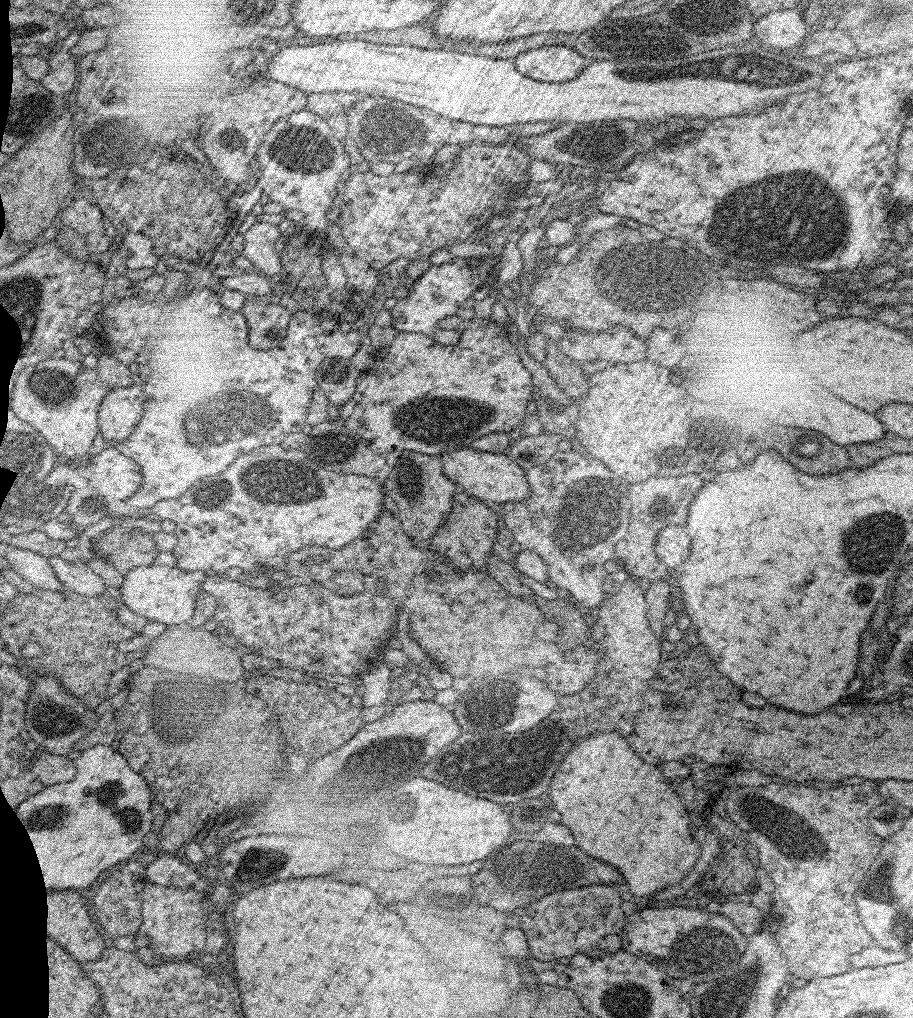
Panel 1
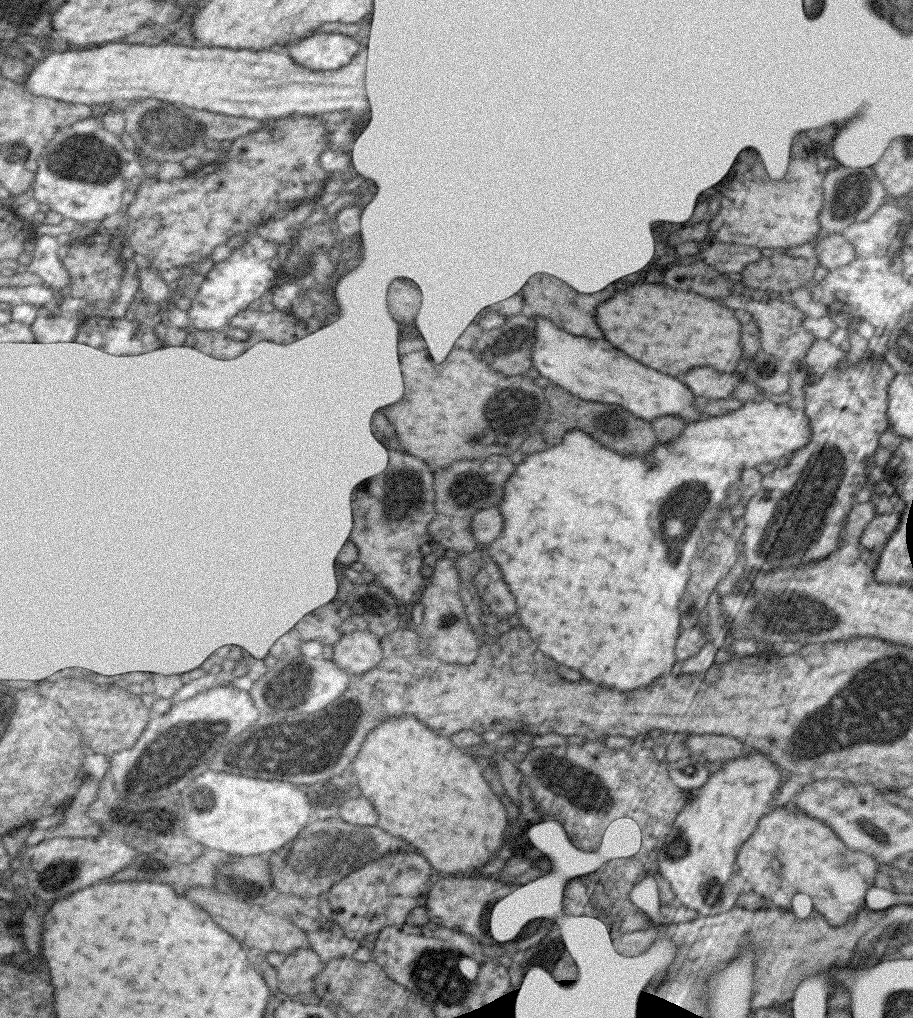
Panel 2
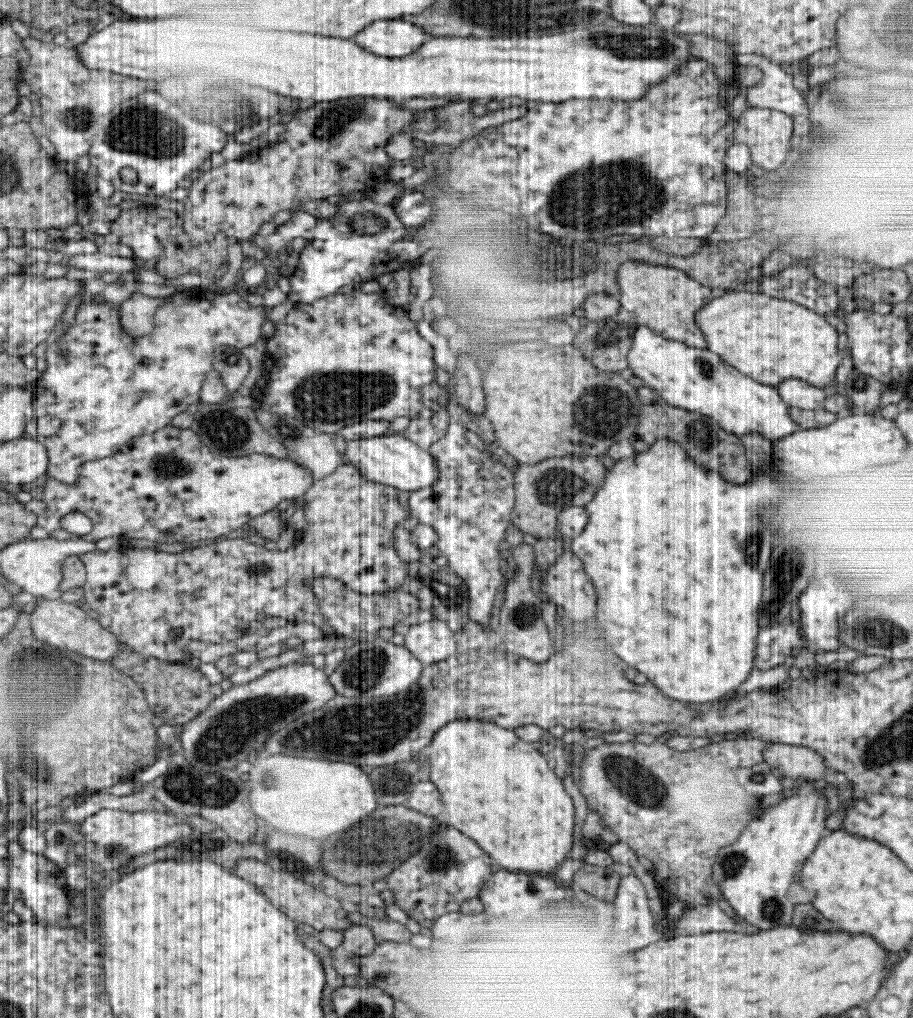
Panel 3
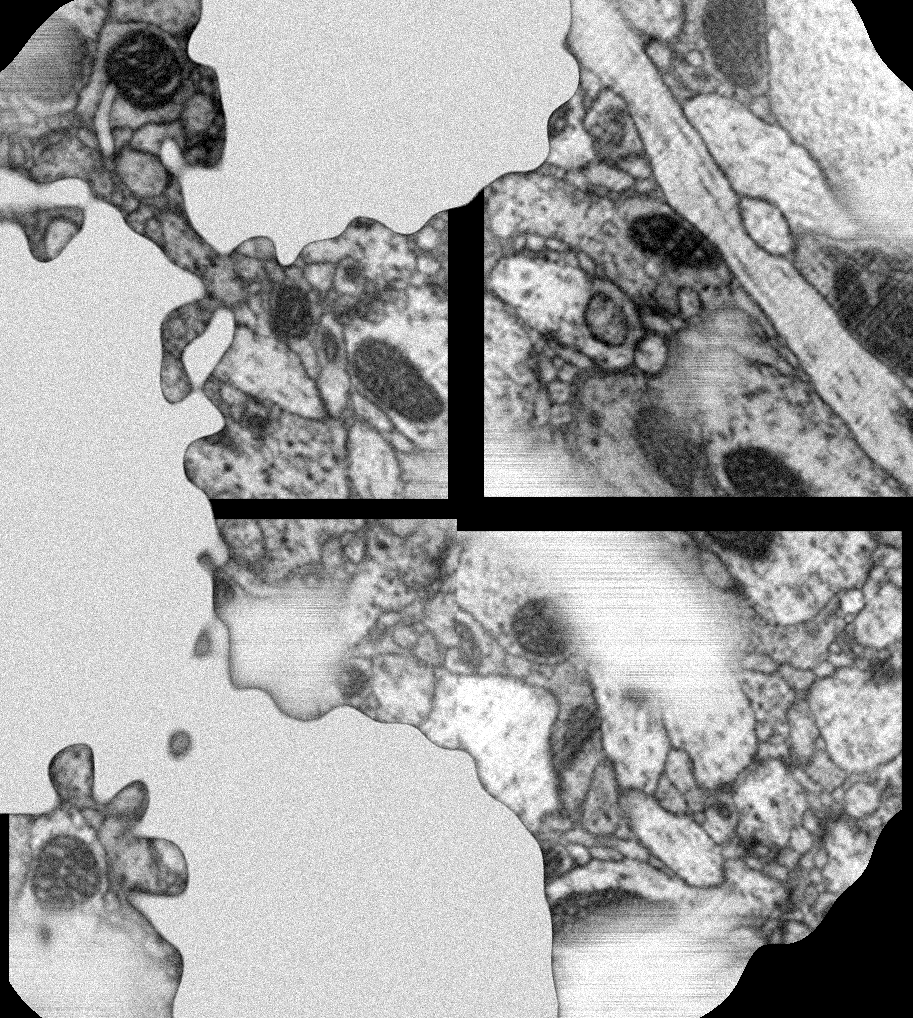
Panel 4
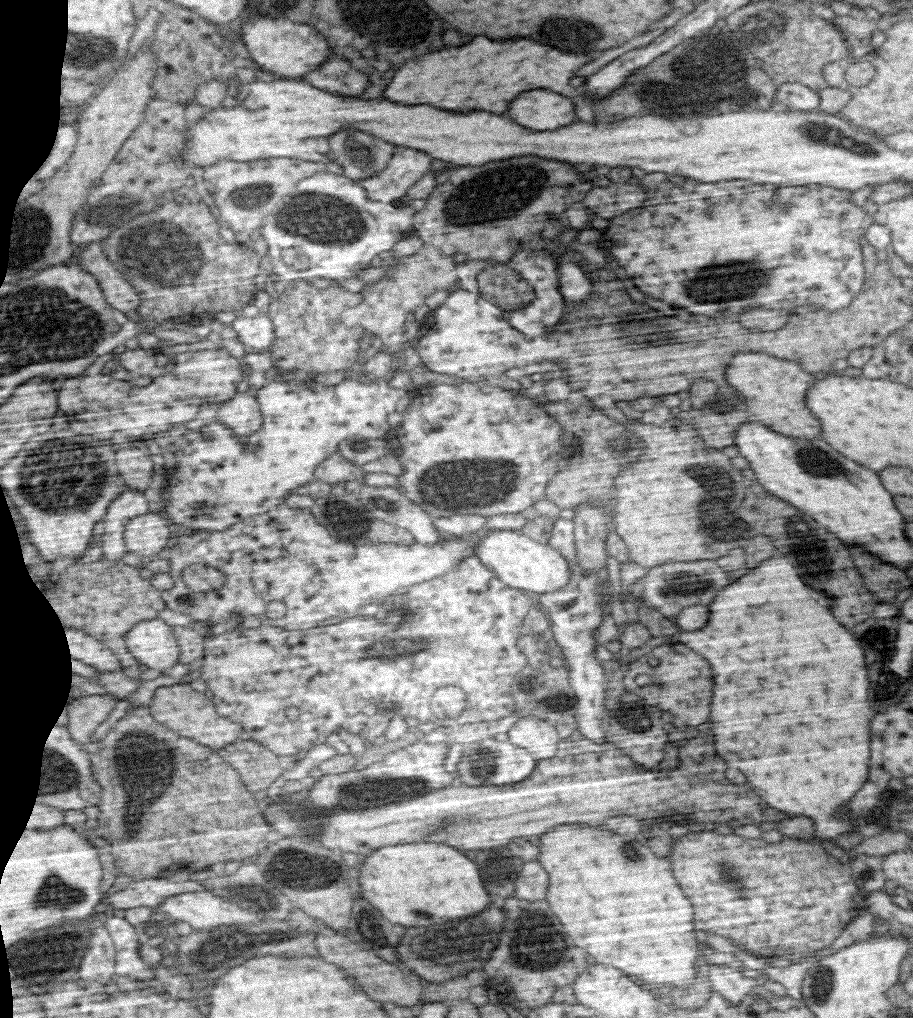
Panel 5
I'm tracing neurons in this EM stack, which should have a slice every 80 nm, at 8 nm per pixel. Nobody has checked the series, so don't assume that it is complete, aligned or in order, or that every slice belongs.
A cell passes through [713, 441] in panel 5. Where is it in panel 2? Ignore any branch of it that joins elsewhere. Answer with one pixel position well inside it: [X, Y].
[507, 349]

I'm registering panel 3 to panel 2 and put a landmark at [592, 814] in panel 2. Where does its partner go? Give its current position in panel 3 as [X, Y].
[654, 816]

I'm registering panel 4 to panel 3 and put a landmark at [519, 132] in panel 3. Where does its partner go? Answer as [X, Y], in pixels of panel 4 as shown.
[771, 383]

